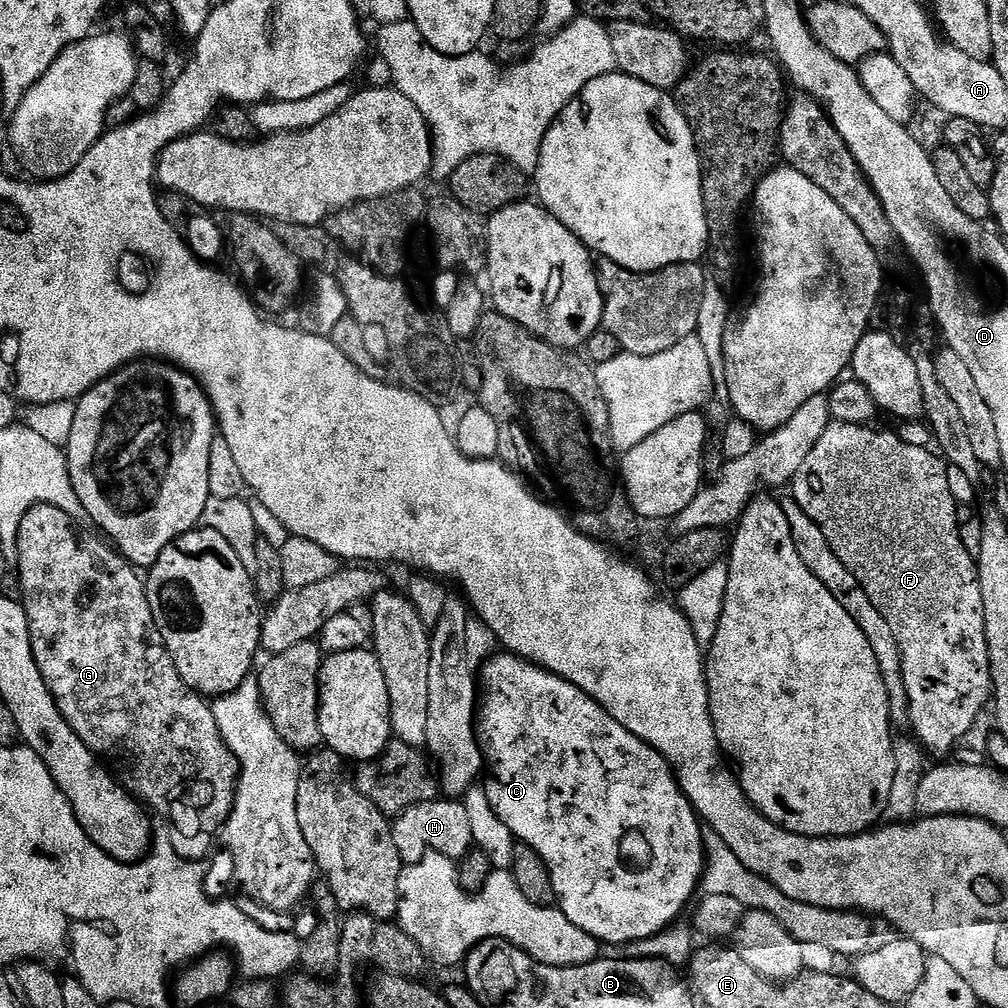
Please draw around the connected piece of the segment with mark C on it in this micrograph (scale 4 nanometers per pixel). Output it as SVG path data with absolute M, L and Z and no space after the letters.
M496 654L492 659L484 661L482 671L484 673L480 672L478 676L478 684L482 689L482 699L478 704L478 741L487 764L487 775L492 775L486 781L490 806L494 806L494 814L498 814L498 818L502 818L506 826L510 826L517 841L533 848L542 858L542 862L546 862L560 911L566 914L566 918L570 918L570 922L574 922L574 926L586 930L586 934L590 934L604 946L648 940L675 925L679 921L676 919L683 914L684 907L693 903L704 875L705 829L691 802L685 798L676 774L666 758L662 758L658 750L642 742L642 738L630 734L630 730L626 730L622 722L614 722L614 718L606 714L606 710L602 710L602 706L598 706L598 702L594 702L594 698L590 698L578 686L558 678L537 664L531 664L529 660L511 654Z

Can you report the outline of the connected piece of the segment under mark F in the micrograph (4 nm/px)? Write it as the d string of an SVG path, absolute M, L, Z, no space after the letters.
M829 423L828 429L818 438L814 450L806 457L806 462L802 462L802 468L793 478L790 485L790 496L806 510L806 514L826 534L826 542L830 542L830 550L838 554L842 566L858 578L862 590L866 590L866 598L874 602L878 614L886 618L886 623L890 630L894 630L894 638L898 638L898 650L902 658L902 670L904 671L904 685L908 694L908 715L910 725L916 731L916 736L933 752L936 756L944 756L972 727L976 724L976 719L984 712L984 707L989 707L993 699L992 691L992 671L990 670L990 654L988 653L988 643L986 642L986 618L984 617L984 607L982 606L982 590L980 589L980 573L977 561L968 553L968 548L964 545L964 540L960 537L960 520L956 517L958 505L956 499L950 494L950 484L946 482L946 474L949 465L935 451L918 446L908 446L902 442L895 431L875 432L875 427L862 424L837 424Z

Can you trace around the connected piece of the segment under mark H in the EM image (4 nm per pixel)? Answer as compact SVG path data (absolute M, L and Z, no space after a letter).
M441 798L410 806L410 810L395 817L392 837L405 865L417 864L428 852L437 852L453 862L459 862L474 848L470 834L470 818L466 814L466 806L459 799Z

